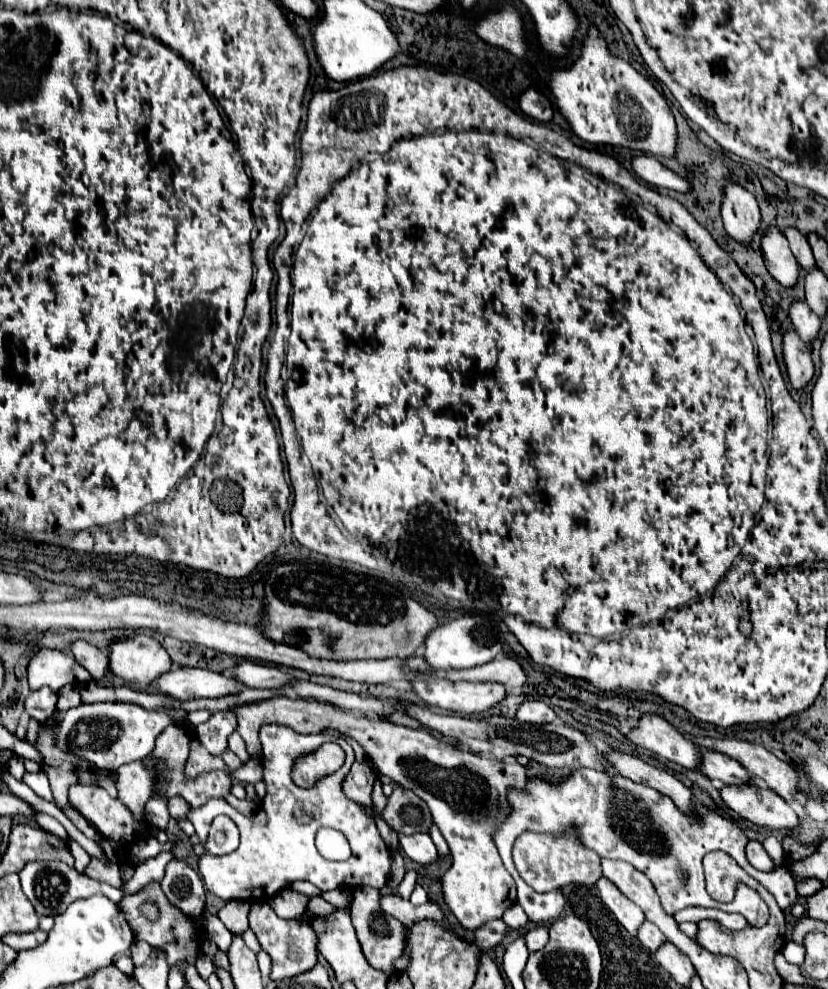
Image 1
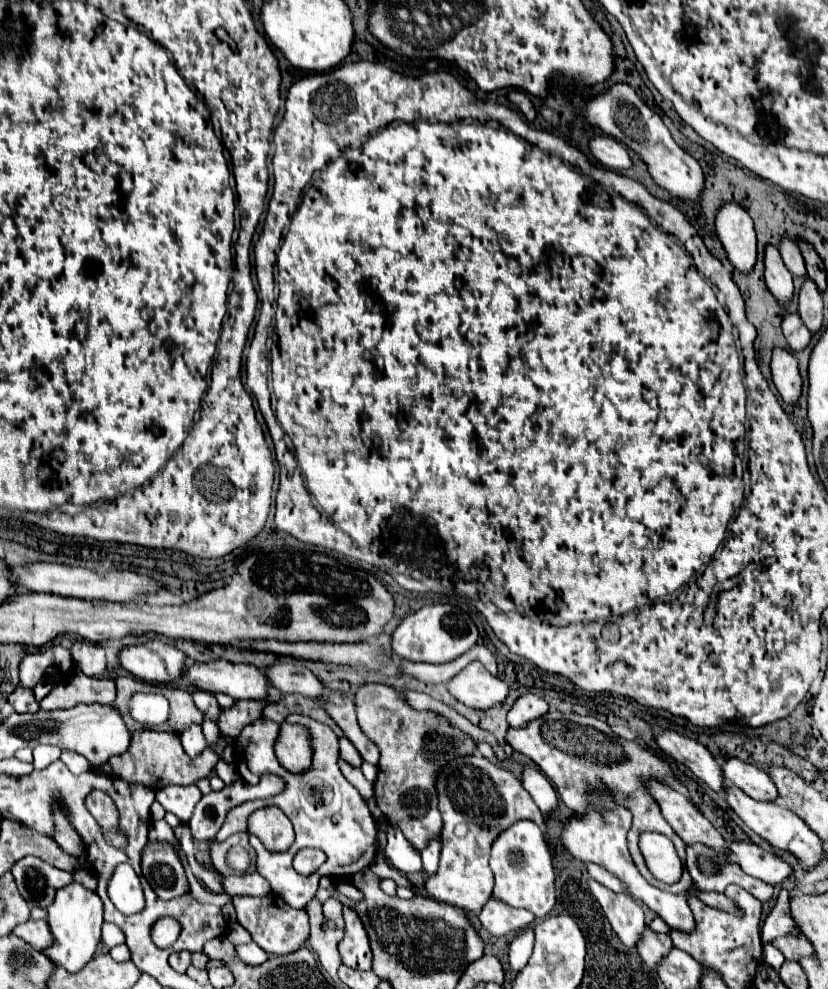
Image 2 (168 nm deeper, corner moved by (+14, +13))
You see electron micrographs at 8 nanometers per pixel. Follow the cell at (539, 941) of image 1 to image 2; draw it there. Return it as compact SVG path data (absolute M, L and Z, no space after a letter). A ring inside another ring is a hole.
M532 927L520 931L512 939L510 953L508 953L510 955L510 967L512 967L512 971L520 971L528 963L528 959L532 955L532 945L534 945L534 929Z

